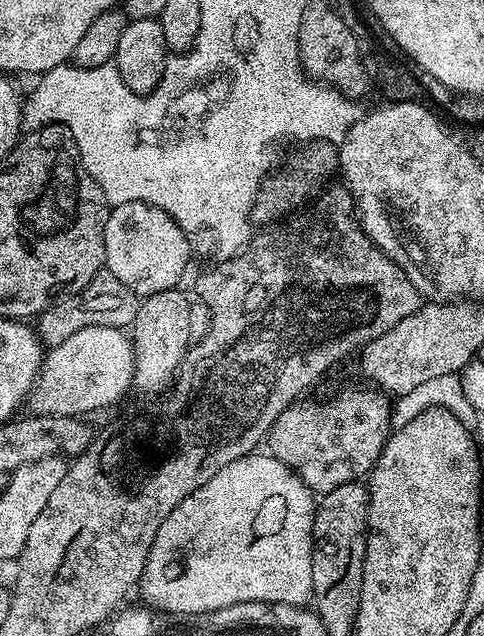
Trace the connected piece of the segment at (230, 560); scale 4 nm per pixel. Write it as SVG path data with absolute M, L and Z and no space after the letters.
M251 453L242 455L236 461L224 465L224 469L207 474L206 480L196 490L190 491L172 513L160 525L156 533L156 541L152 541L152 549L148 553L148 561L143 575L146 576L146 595L154 599L155 604L170 607L170 611L215 611L225 612L225 607L237 608L246 603L283 603L284 605L307 606L311 602L312 589L312 549L314 548L314 508L316 506L315 492L304 485L304 481L288 465L269 453Z

